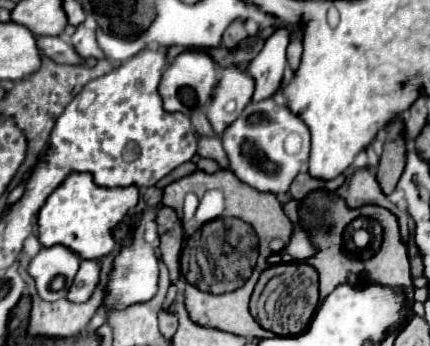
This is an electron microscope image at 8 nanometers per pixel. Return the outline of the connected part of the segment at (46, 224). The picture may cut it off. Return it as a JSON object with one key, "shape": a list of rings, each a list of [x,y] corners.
{"shape":[[[71,173],[45,201],[39,211],[39,241],[45,247],[65,245],[81,259],[99,259],[113,251],[115,231],[123,225],[127,213],[139,203],[139,189],[117,187],[107,189],[95,185],[91,173]]]}

